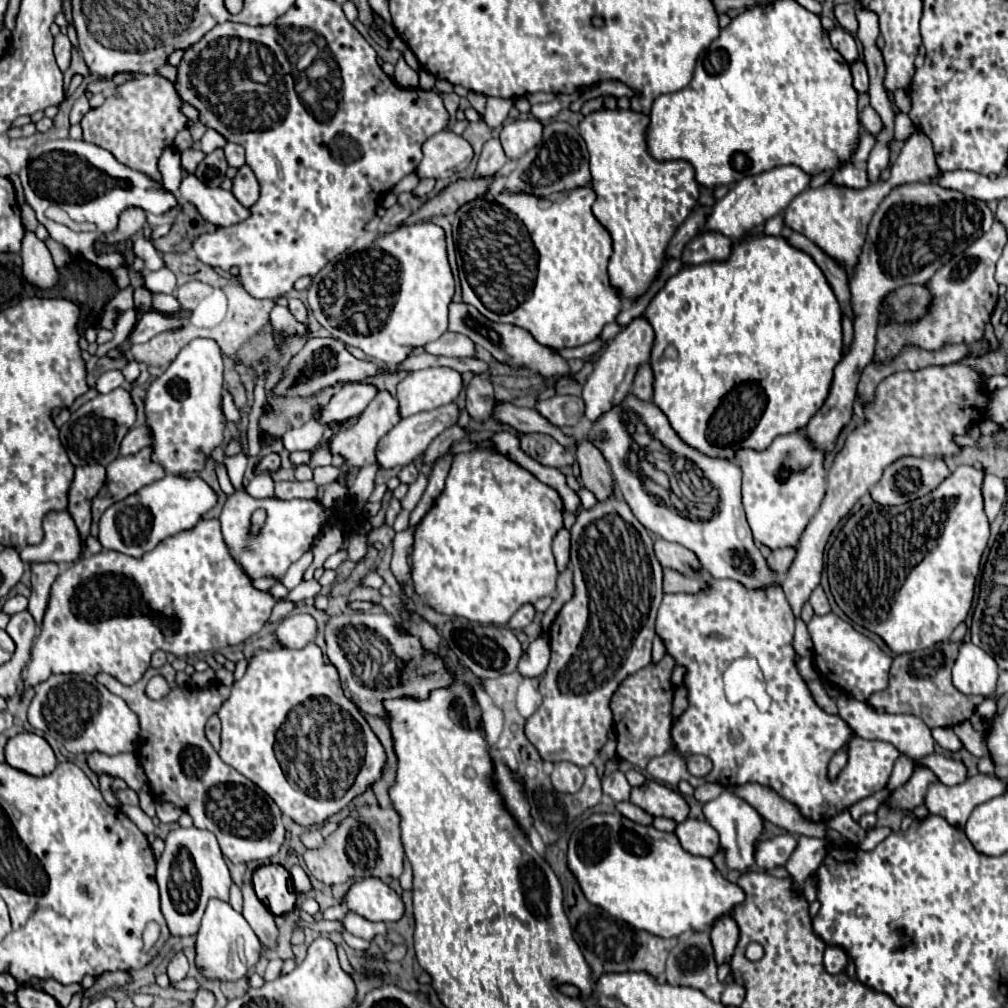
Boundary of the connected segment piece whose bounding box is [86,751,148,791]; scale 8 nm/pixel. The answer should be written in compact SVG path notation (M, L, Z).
M98 751L88 753L86 757L88 767L96 775L110 775L110 777L120 777L132 787L134 791L144 789L148 791L148 783L144 777L144 771L140 769L134 753L118 753L118 755L104 755Z

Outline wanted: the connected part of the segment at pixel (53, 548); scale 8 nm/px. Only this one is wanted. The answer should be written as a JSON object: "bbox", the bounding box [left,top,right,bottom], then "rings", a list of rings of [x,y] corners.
{"bbox":[20,511,80,563],"rings":[[[50,511],[44,517],[44,541],[20,551],[26,563],[54,561],[68,563],[80,557],[80,535],[68,511]]]}

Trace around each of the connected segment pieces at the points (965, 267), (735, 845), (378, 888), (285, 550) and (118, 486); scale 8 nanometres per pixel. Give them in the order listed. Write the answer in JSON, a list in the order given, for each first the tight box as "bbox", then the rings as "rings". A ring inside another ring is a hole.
[{"bbox":[876,221,1006,361],"rings":[[[1000,221],[992,223],[992,229],[984,233],[978,241],[974,241],[964,253],[954,257],[948,265],[938,269],[934,277],[928,281],[932,289],[934,301],[930,311],[924,319],[910,327],[896,327],[894,339],[886,337],[886,325],[878,327],[876,335],[876,359],[888,361],[908,343],[920,345],[922,349],[940,349],[944,343],[962,343],[962,341],[976,341],[984,335],[986,321],[990,319],[996,301],[998,301],[998,283],[994,279],[994,267],[1002,249],[1006,245],[1006,229]]]},{"bbox":[704,789,762,871],"rings":[[[724,789],[718,799],[708,801],[704,805],[704,815],[706,815],[706,821],[720,835],[720,845],[722,845],[722,849],[726,853],[728,867],[736,869],[736,871],[750,869],[754,865],[754,843],[756,843],[758,835],[762,833],[762,817],[758,815],[758,811],[754,807],[750,807],[744,799],[736,797],[728,789]]]},{"bbox":[323,877,404,921],"rings":[[[368,877],[354,883],[342,903],[326,909],[323,919],[341,921],[348,911],[354,911],[368,921],[400,921],[404,917],[404,901],[386,883]]]},{"bbox":[220,493,352,579],"rings":[[[234,493],[228,497],[220,523],[222,523],[222,533],[224,541],[230,547],[232,555],[240,565],[244,565],[246,573],[252,579],[258,577],[282,577],[286,569],[298,561],[310,547],[312,541],[320,535],[322,525],[336,513],[350,515],[352,507],[350,503],[338,503],[336,509],[326,509],[322,503],[306,501],[306,499],[292,499],[292,501],[280,501],[276,497],[272,499],[254,499],[248,493]],[[256,509],[266,509],[266,523],[258,533],[252,533],[250,529],[251,515]]]},{"bbox":[92,447,164,521],"rings":[[[144,447],[138,453],[118,457],[106,467],[104,487],[92,501],[92,521],[98,521],[112,503],[126,499],[142,485],[158,481],[164,475],[164,467],[152,461],[152,447]]]}]

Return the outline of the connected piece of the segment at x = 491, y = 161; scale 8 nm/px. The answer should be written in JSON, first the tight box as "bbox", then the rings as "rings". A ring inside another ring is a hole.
{"bbox":[474,139,508,177],"rings":[[[490,139],[490,141],[486,141],[484,147],[482,147],[482,153],[480,153],[480,157],[478,157],[478,167],[476,167],[474,177],[492,175],[492,173],[496,173],[500,167],[504,167],[506,161],[508,161],[508,157],[504,155],[500,141],[498,141],[498,139]]]}

